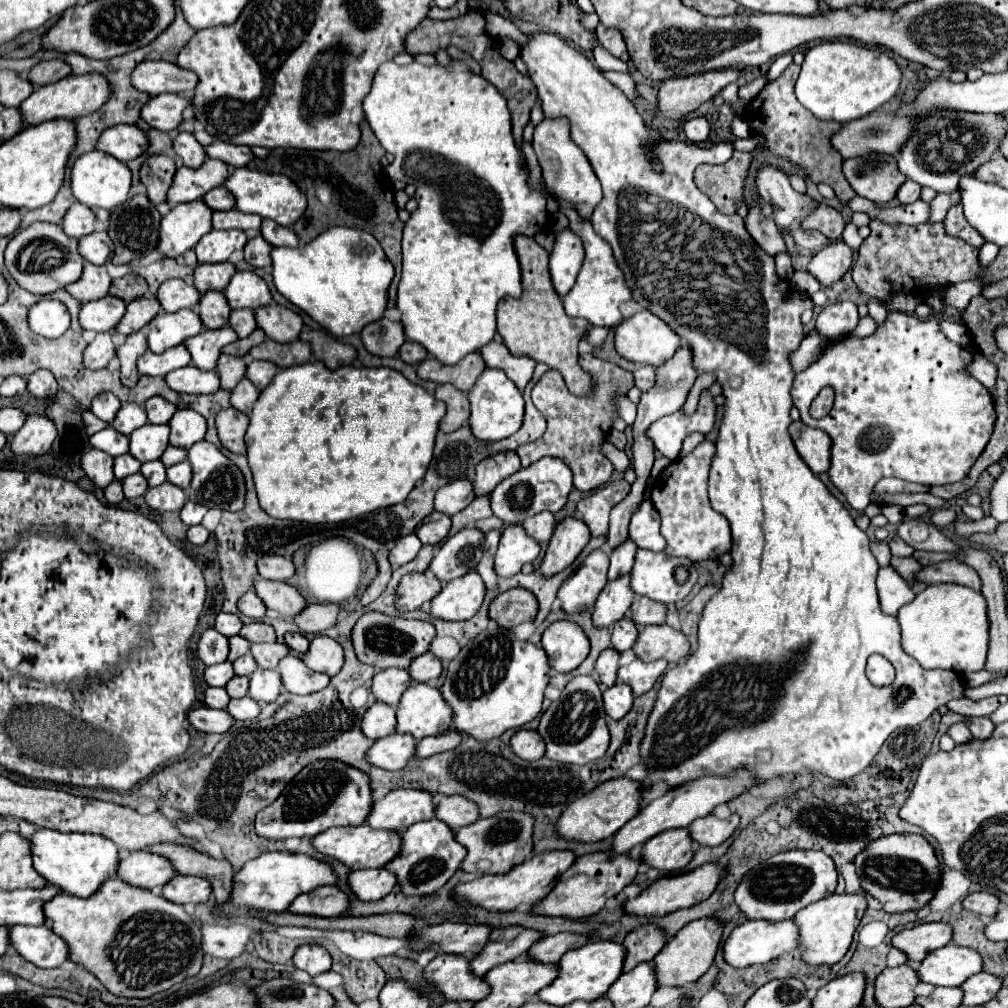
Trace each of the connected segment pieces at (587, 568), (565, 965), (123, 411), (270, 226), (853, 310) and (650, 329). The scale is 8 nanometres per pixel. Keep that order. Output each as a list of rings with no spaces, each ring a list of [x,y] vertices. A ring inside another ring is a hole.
[[[602,550],[590,552],[570,578],[564,580],[558,598],[566,612],[580,612],[594,606],[594,600],[608,582],[608,556]]]
[[[598,940],[598,942],[588,942],[578,950],[570,950],[562,956],[560,960],[560,976],[546,988],[542,988],[538,992],[538,998],[554,1004],[554,1006],[568,1006],[574,1000],[596,1000],[600,996],[606,994],[606,988],[610,988],[610,984],[622,974],[622,966],[624,966],[624,958],[626,958],[626,948],[620,942],[612,942],[612,940]]]
[[[124,404],[118,410],[118,414],[116,414],[114,422],[112,422],[112,428],[122,432],[122,434],[126,434],[126,436],[130,436],[136,428],[144,426],[146,422],[148,422],[148,418],[146,418],[146,410],[142,406],[138,406],[138,404]]]
[[[262,220],[262,236],[272,246],[298,246],[298,236],[294,236],[292,228],[282,228],[280,224],[274,224],[274,220]]]
[[[842,300],[826,306],[816,318],[816,328],[822,336],[836,338],[848,334],[858,324],[858,308],[850,300]]]
[[[648,310],[636,312],[632,318],[616,326],[616,352],[634,362],[662,366],[680,348],[680,336]]]

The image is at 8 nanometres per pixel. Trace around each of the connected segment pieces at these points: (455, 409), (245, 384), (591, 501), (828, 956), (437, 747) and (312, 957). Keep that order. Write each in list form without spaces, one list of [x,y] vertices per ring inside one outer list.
[[[442,384],[442,386],[436,388],[434,396],[438,400],[446,402],[446,406],[448,406],[446,416],[440,422],[440,430],[442,432],[454,432],[454,430],[462,428],[464,424],[468,424],[470,402],[466,400],[464,392],[458,392],[452,384]]]
[[[242,378],[242,380],[238,382],[238,386],[232,390],[230,402],[232,402],[232,406],[234,406],[236,410],[250,414],[250,408],[254,406],[254,400],[258,400],[258,396],[260,396],[260,392],[254,388],[254,384],[252,384],[250,380]]]
[[[626,480],[608,482],[578,502],[576,516],[586,522],[592,536],[602,536],[606,534],[612,506],[618,504],[628,492],[630,492],[630,484]]]
[[[862,892],[856,894],[830,894],[806,908],[802,908],[794,920],[800,928],[800,944],[804,946],[802,958],[810,964],[836,964],[844,958],[852,944],[852,936],[868,910],[868,896]]]
[[[450,728],[450,730],[442,732],[442,734],[422,738],[422,740],[418,742],[418,746],[416,746],[416,756],[418,756],[418,758],[428,758],[428,756],[432,756],[432,754],[452,750],[452,748],[456,748],[460,742],[462,742],[462,732],[454,732],[454,728]]]
[[[304,944],[294,954],[294,966],[306,970],[310,976],[316,976],[332,966],[332,956],[318,944]]]

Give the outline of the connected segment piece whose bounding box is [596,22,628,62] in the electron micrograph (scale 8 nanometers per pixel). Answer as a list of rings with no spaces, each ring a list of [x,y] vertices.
[[[601,22],[598,23],[596,28],[598,34],[598,42],[604,50],[608,50],[612,56],[628,62],[628,52],[626,44],[623,40],[621,32],[616,28],[607,28]]]

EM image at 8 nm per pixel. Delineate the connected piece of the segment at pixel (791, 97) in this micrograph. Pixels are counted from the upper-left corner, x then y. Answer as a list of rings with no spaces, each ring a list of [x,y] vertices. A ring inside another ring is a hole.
[[[790,64],[778,80],[768,82],[760,90],[760,94],[746,106],[744,120],[750,124],[752,134],[764,134],[766,136],[764,146],[768,150],[772,150],[774,154],[778,154],[782,158],[788,158],[794,164],[798,164],[802,170],[806,170],[808,178],[814,184],[824,182],[824,184],[832,186],[838,200],[842,204],[848,204],[848,200],[854,196],[854,190],[850,188],[850,184],[846,182],[846,178],[842,174],[842,156],[838,156],[838,152],[834,152],[834,148],[830,148],[830,136],[834,132],[838,132],[838,128],[842,128],[842,124],[818,120],[814,114],[810,114],[796,100],[794,82],[798,78],[798,72],[800,72],[800,66]]]

